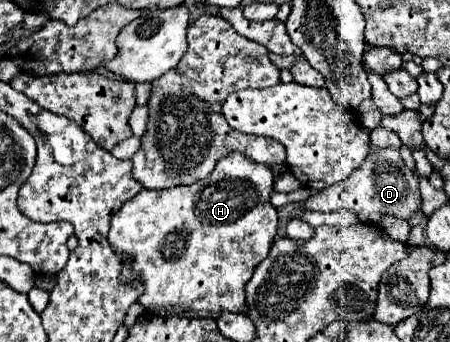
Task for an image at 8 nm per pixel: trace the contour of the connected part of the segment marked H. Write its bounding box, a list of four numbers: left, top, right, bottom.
[108,153,278,319]

